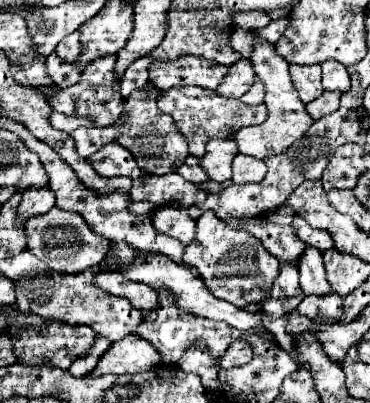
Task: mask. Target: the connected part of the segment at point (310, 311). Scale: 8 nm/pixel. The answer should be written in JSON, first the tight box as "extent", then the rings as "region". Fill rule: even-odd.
{"extent":[296,294,344,322],"region":[[[326,294],[326,296],[306,296],[300,306],[296,308],[298,314],[310,318],[310,320],[332,320],[332,322],[340,322],[344,318],[344,310],[342,310],[342,298],[338,294]]]}

